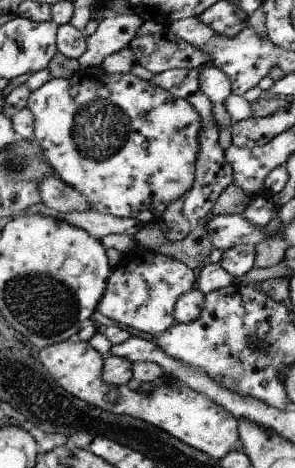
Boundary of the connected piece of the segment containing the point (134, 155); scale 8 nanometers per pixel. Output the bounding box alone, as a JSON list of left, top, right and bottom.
[27,71,202,223]

